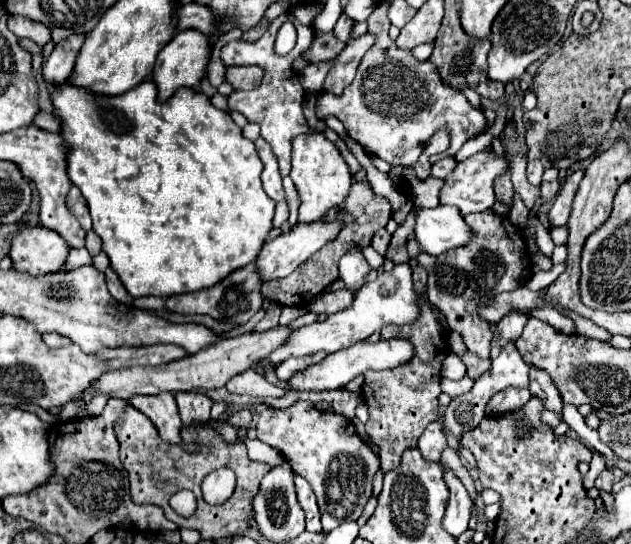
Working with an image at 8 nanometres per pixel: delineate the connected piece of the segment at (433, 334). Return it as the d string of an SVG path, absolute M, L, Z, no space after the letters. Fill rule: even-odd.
M418 264L412 272L414 280L414 292L418 292L418 300L422 300L422 320L414 326L406 328L382 328L382 338L406 338L414 344L416 356L390 370L380 370L380 372L366 372L364 374L364 386L362 386L362 400L368 406L370 418L366 422L366 432L374 444L380 446L380 462L382 462L382 472L390 472L400 464L402 452L408 448L414 448L418 444L420 434L424 428L440 418L438 410L438 396L440 396L440 370L442 362L448 356L448 324L440 322L436 318L436 312L432 310L430 302L424 298L426 290L426 270Z

